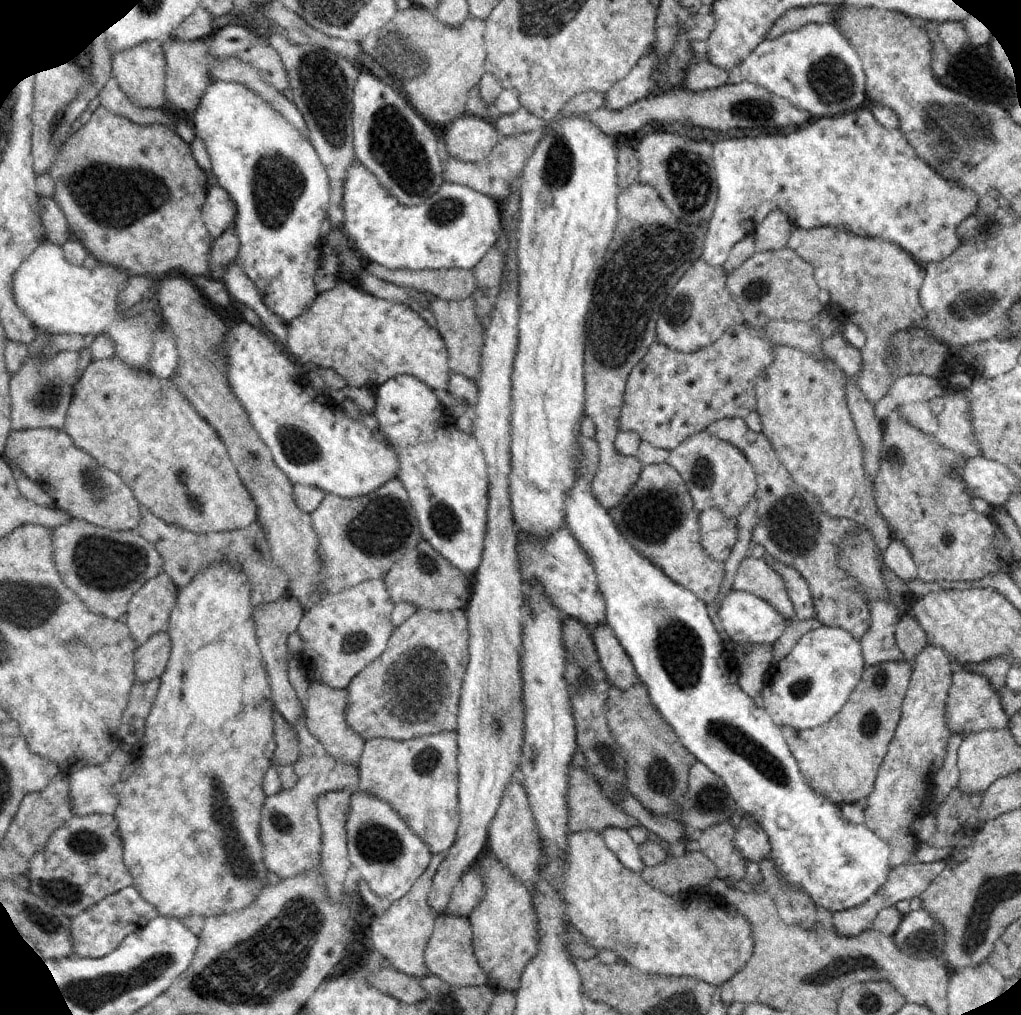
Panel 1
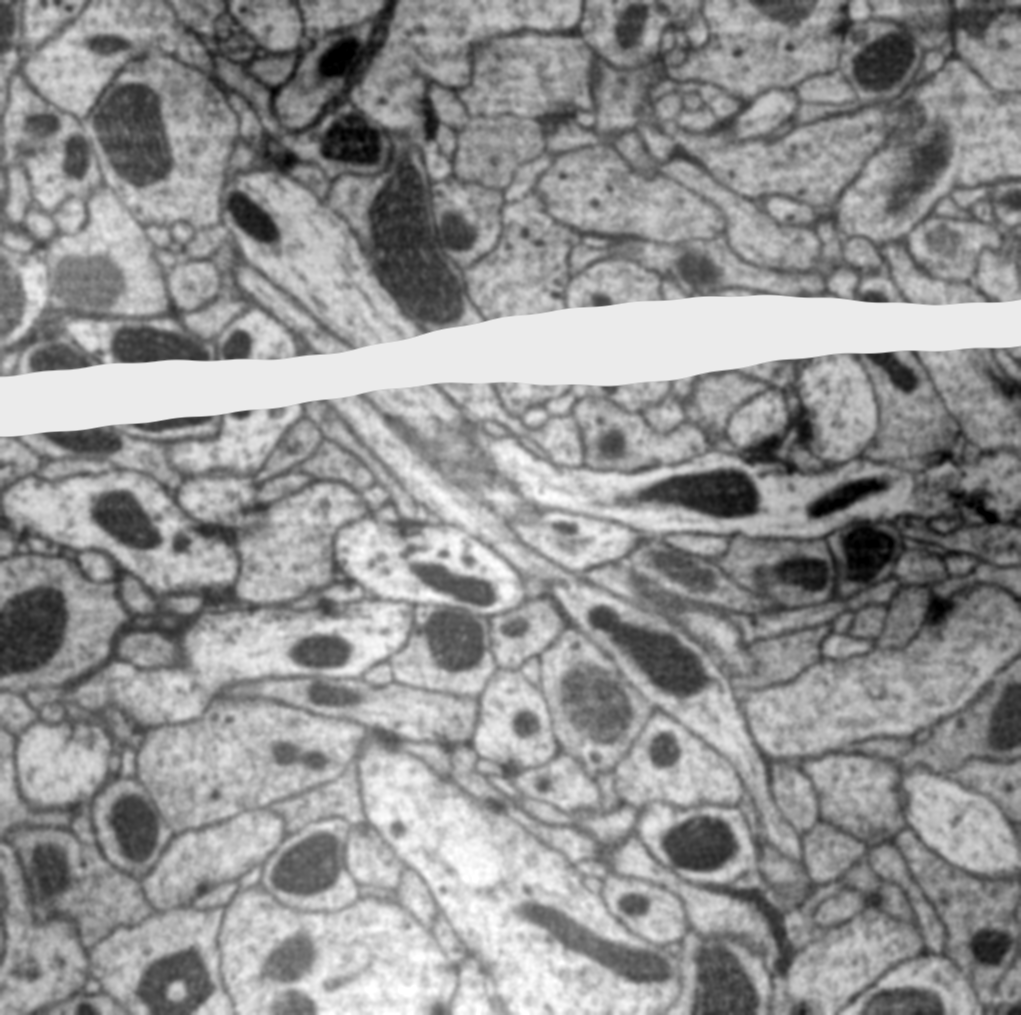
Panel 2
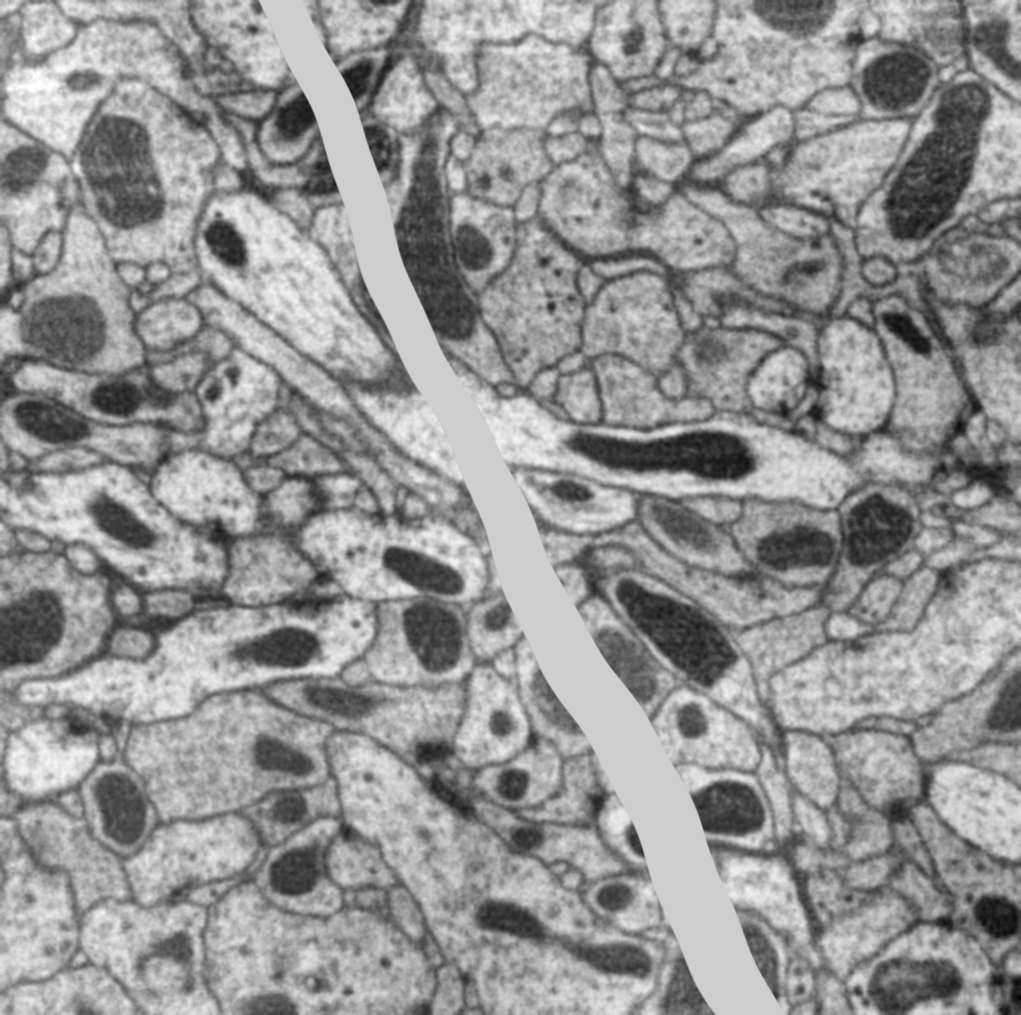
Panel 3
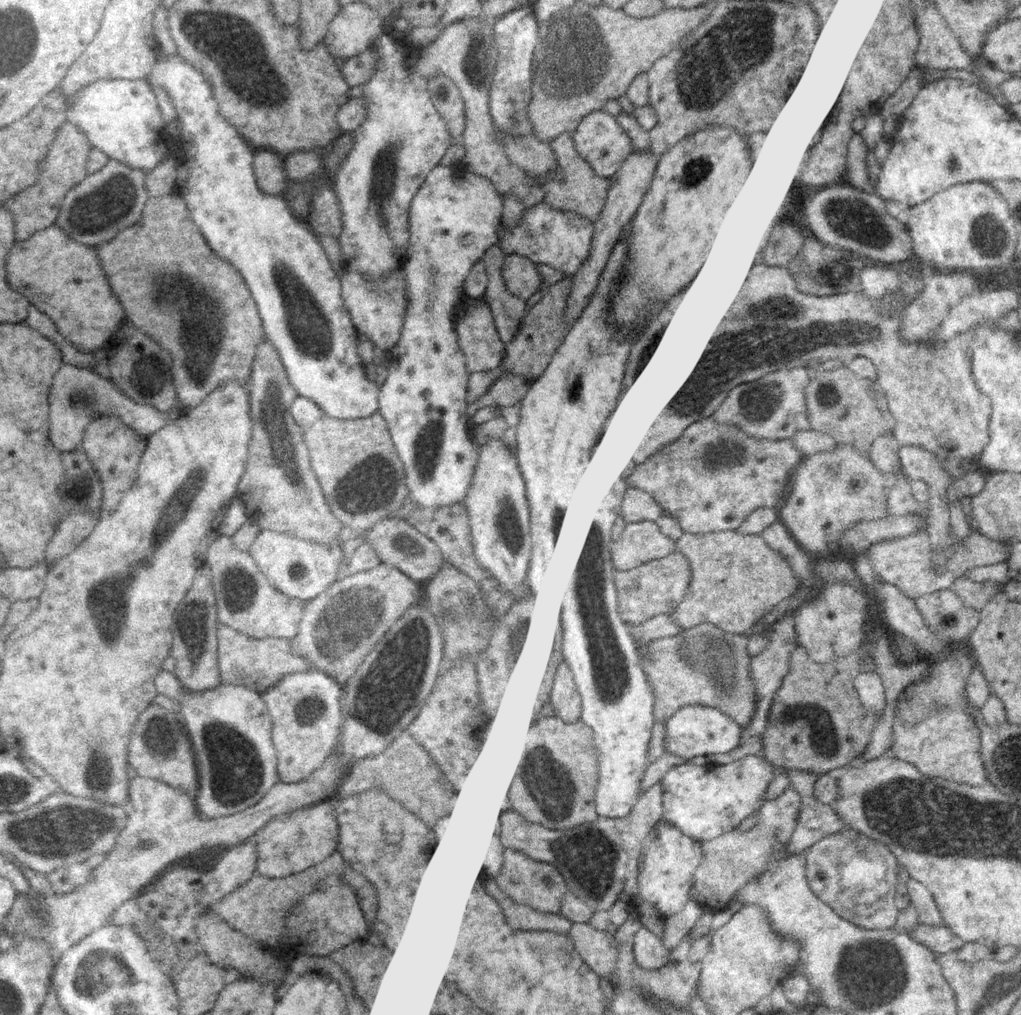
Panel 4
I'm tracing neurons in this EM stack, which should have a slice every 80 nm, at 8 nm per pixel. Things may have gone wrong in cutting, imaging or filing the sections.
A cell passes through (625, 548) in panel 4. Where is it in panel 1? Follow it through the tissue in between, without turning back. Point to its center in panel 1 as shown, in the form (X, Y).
(652, 250)

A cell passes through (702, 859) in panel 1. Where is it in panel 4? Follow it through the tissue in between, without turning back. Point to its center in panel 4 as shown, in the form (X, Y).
(522, 918)

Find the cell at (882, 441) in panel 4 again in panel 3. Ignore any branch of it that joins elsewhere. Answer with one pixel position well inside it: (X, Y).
(559, 150)

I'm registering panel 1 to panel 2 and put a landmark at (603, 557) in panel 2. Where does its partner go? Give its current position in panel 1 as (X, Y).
(548, 593)

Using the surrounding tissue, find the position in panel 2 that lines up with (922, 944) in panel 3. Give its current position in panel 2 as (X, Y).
(910, 975)

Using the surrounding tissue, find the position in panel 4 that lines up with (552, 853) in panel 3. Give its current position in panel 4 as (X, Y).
(185, 652)

